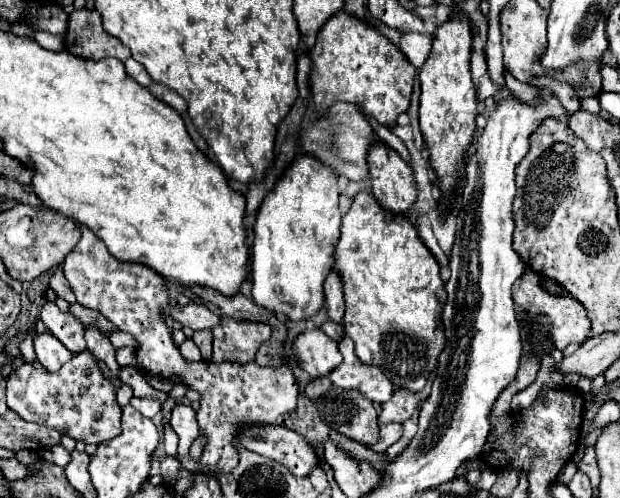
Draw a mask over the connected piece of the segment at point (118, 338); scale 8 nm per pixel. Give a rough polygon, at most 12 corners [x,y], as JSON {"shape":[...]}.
{"shape":[[123,331],[111,333],[109,341],[115,349],[137,347],[133,335]]}

